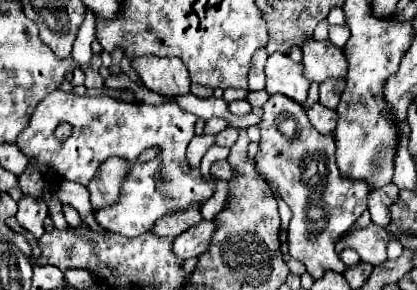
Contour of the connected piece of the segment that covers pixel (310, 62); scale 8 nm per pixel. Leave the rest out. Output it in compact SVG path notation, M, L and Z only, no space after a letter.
M313 38L307 40L303 46L303 66L305 76L311 82L325 82L329 78L345 78L347 76L347 60L343 50L335 48L329 40L315 42Z

